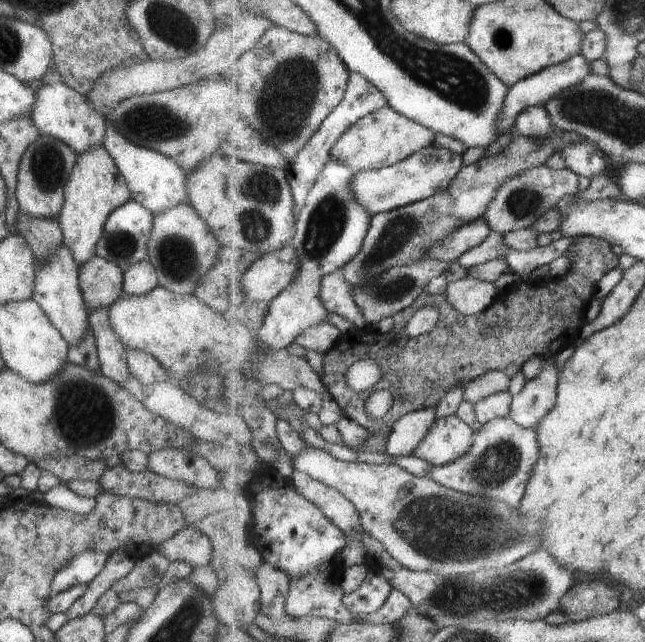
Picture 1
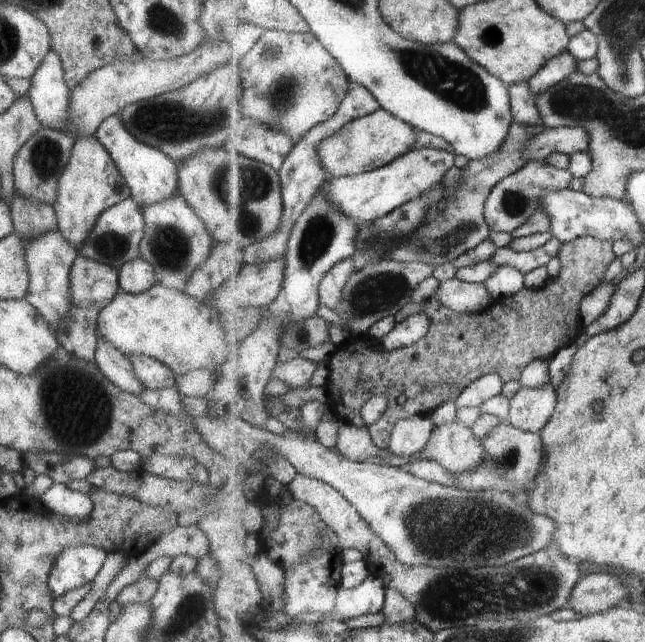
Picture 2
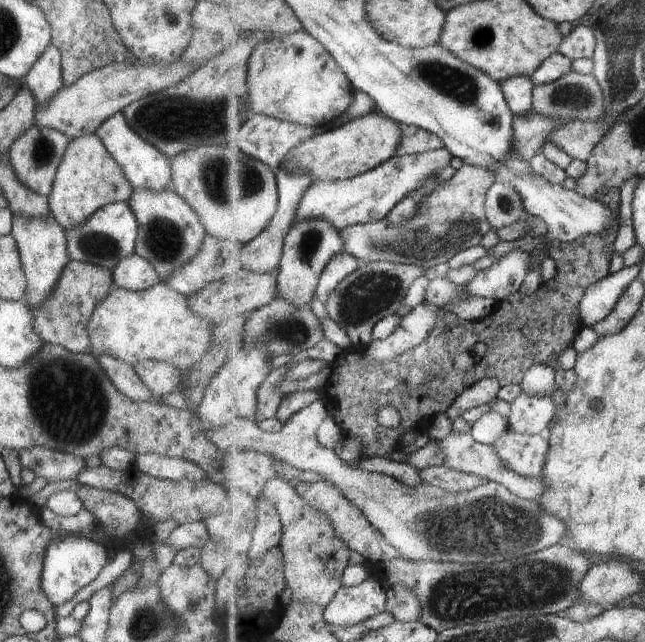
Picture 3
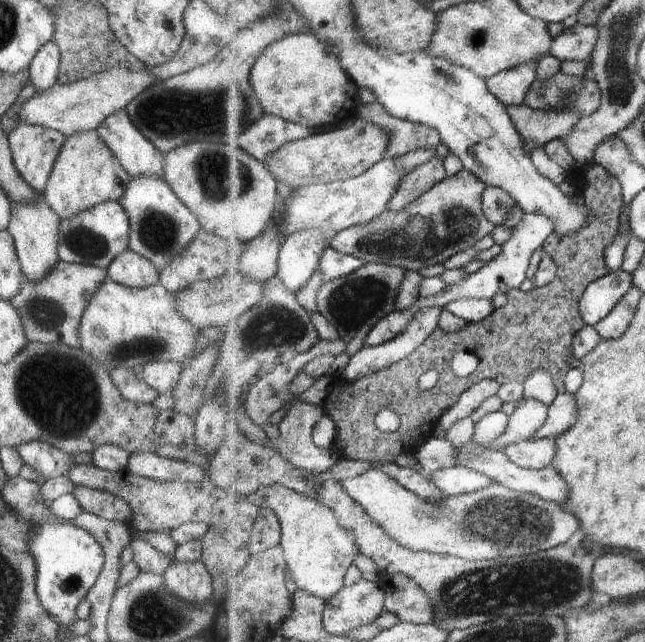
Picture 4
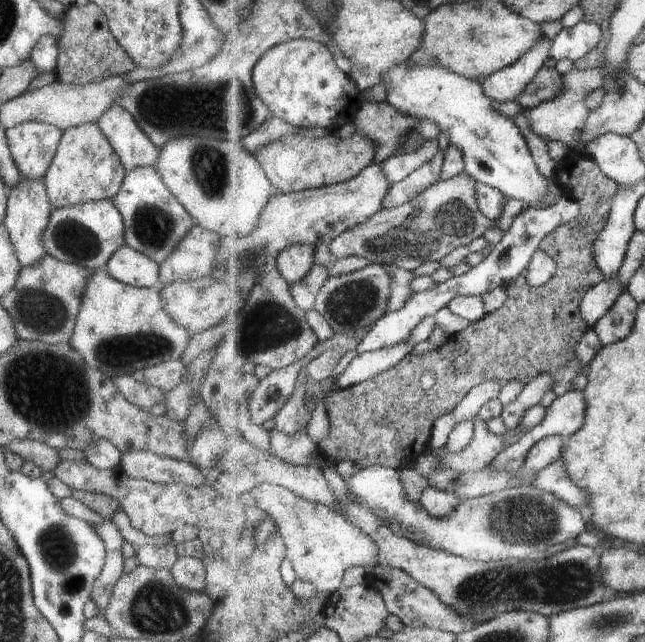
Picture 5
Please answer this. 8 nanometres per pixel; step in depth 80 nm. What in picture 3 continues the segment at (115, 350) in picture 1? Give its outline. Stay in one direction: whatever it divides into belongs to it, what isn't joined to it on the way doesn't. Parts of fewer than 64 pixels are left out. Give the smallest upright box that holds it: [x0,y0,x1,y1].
[96,354,152,401]

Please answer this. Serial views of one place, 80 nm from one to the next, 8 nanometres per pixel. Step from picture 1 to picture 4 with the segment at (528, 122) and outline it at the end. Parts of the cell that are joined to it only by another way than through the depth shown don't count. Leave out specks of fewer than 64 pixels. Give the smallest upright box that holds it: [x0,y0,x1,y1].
[487,64,538,106]

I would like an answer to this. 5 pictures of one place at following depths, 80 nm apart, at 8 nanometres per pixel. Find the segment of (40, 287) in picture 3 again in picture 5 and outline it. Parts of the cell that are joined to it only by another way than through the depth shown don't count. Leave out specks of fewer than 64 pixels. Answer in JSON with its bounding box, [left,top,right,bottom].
[2,178,52,266]

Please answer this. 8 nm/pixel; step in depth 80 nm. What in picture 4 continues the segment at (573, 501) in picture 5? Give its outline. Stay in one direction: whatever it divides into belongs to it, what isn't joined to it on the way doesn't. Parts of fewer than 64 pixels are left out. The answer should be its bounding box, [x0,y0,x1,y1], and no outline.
[457,440,569,505]

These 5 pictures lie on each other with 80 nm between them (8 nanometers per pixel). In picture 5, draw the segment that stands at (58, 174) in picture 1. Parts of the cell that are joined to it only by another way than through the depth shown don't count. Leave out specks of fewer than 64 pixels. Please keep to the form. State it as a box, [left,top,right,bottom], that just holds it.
[4,121,61,178]

